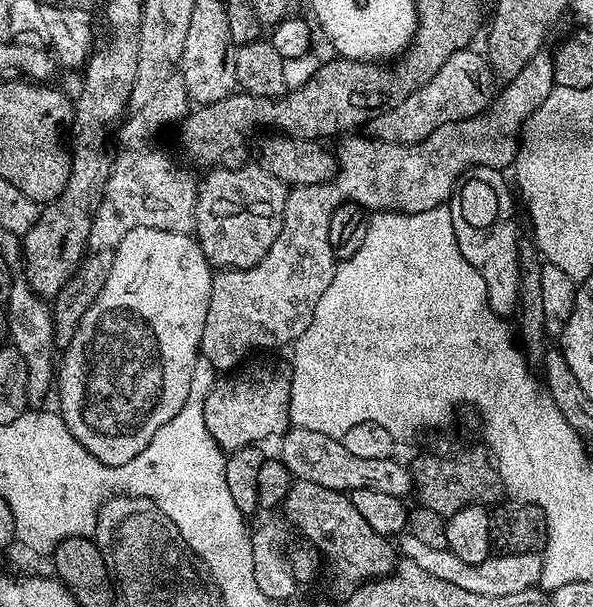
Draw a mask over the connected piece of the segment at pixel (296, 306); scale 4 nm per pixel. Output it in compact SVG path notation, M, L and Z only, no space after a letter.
M539 52L528 65L510 78L509 86L496 99L491 99L487 109L472 118L442 124L421 142L411 142L408 146L403 146L397 142L381 142L371 136L345 137L341 141L345 142L338 149L338 173L331 182L293 186L289 189L278 240L274 240L270 252L266 252L263 260L248 270L221 270L213 273L210 308L206 308L206 324L202 324L200 354L203 358L210 360L217 372L232 372L247 359L244 358L247 354L252 354L255 350L272 350L275 346L291 347L300 339L302 332L306 332L314 316L314 308L318 300L322 300L322 292L326 292L326 288L330 288L330 280L334 280L338 260L330 248L330 218L334 216L336 209L347 202L354 202L368 212L426 212L430 208L445 205L470 168L481 166L507 171L507 166L509 169L516 161L518 135L523 131L524 123L540 107L542 100L550 96L555 80L552 54Z

